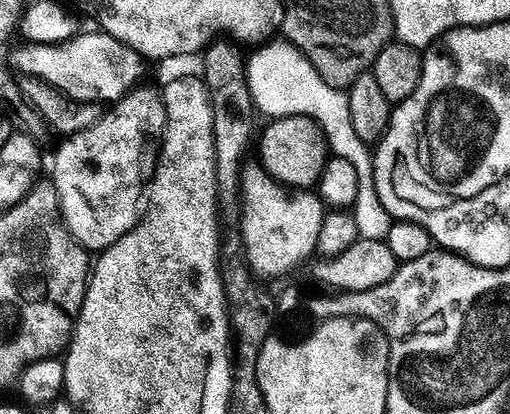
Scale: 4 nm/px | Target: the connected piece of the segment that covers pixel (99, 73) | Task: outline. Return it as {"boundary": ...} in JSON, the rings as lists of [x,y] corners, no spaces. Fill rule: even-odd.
{"boundary":[[[91,31],[92,33],[79,32],[76,37],[80,43],[80,57],[64,57],[64,71],[58,71],[48,67],[37,67],[37,76],[57,89],[59,85],[66,87],[70,91],[68,99],[75,102],[99,102],[114,101],[123,98],[127,93],[124,83],[131,82],[134,77],[143,77],[146,73],[146,63],[140,55],[134,54],[128,48],[123,48],[112,38],[108,38],[104,33]]]}

